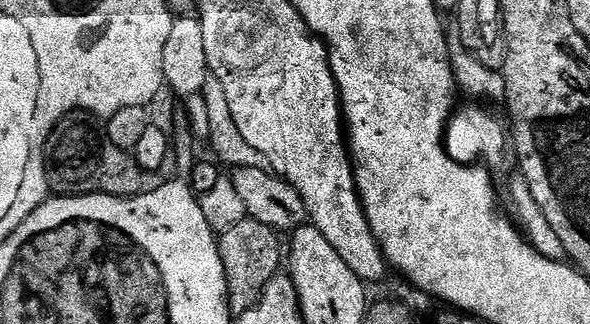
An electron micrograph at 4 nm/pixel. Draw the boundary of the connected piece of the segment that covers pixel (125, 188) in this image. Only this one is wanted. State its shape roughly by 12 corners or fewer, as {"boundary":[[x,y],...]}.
{"boundary":[[85,112],[46,141],[50,194],[143,193],[133,153]]}

